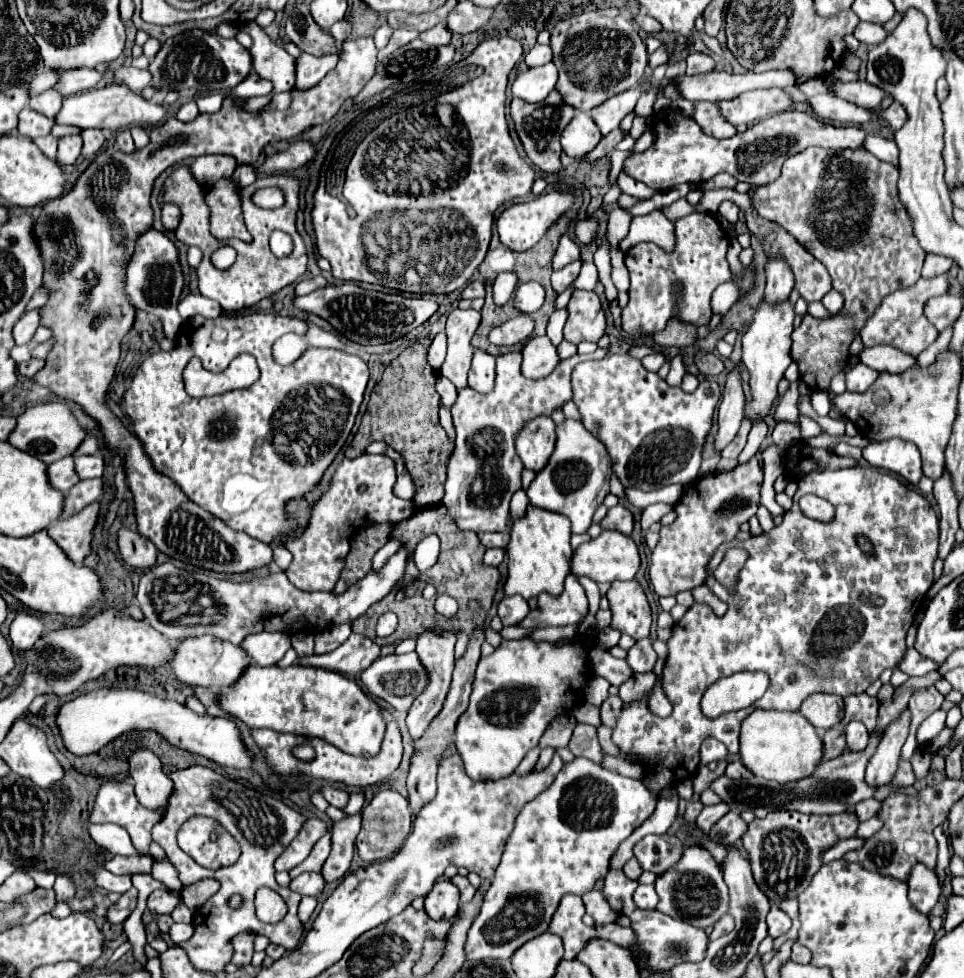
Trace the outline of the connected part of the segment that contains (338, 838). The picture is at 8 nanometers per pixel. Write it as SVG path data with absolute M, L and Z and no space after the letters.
M361 814L347 816L345 820L333 826L331 854L321 868L325 882L335 882L347 874L353 858L353 842L355 842L355 836L359 834L359 828L361 828Z

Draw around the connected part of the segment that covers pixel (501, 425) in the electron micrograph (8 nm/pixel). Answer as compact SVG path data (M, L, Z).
M595 350L589 356L571 356L563 360L547 378L527 380L519 370L519 354L509 352L509 356L497 358L497 378L495 388L489 394L479 394L471 388L457 390L457 402L451 408L457 440L455 452L449 458L447 484L443 504L449 508L461 530L501 532L507 530L509 520L509 500L521 490L521 458L515 450L515 436L525 428L527 422L537 416L551 416L566 401L572 399L571 374L577 362L583 360L603 360L605 350Z

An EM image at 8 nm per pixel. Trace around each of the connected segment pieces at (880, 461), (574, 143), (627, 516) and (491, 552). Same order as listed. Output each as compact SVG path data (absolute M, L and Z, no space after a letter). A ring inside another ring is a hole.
M901 438L869 442L863 448L863 458L871 466L891 470L891 472L903 476L911 484L917 484L923 476L919 450L915 448L915 444L901 440Z
M579 112L561 134L563 152L571 158L587 156L601 140L601 132L589 114Z
M617 504L607 512L607 516L601 520L601 526L607 530L619 530L623 534L631 534L633 530L633 514L625 506Z
M489 548L485 552L485 564L491 564L491 566L499 566L505 558L505 550L503 548Z

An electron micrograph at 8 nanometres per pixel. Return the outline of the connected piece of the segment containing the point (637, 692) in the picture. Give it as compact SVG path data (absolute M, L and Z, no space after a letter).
M655 674L651 676L633 676L631 680L627 680L627 684L619 686L619 698L623 700L623 704L631 704L631 702L639 702L643 698L649 696L649 692L655 686Z

